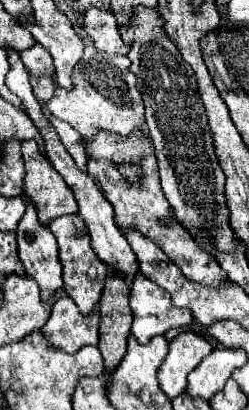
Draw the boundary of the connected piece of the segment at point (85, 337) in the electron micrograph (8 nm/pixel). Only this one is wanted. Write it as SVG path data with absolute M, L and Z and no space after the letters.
M64 296L53 305L50 318L42 328L42 336L50 346L76 354L86 344L98 344L98 326L98 312L82 316L74 300Z

